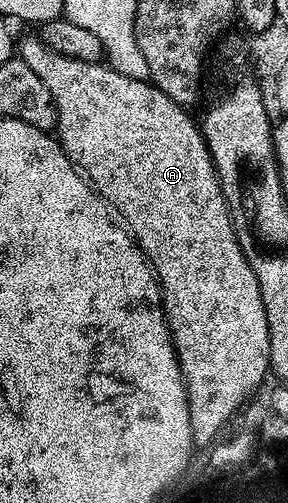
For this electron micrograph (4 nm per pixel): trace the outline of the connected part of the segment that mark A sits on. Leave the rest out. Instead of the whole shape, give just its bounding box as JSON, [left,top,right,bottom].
[16,35,270,446]

